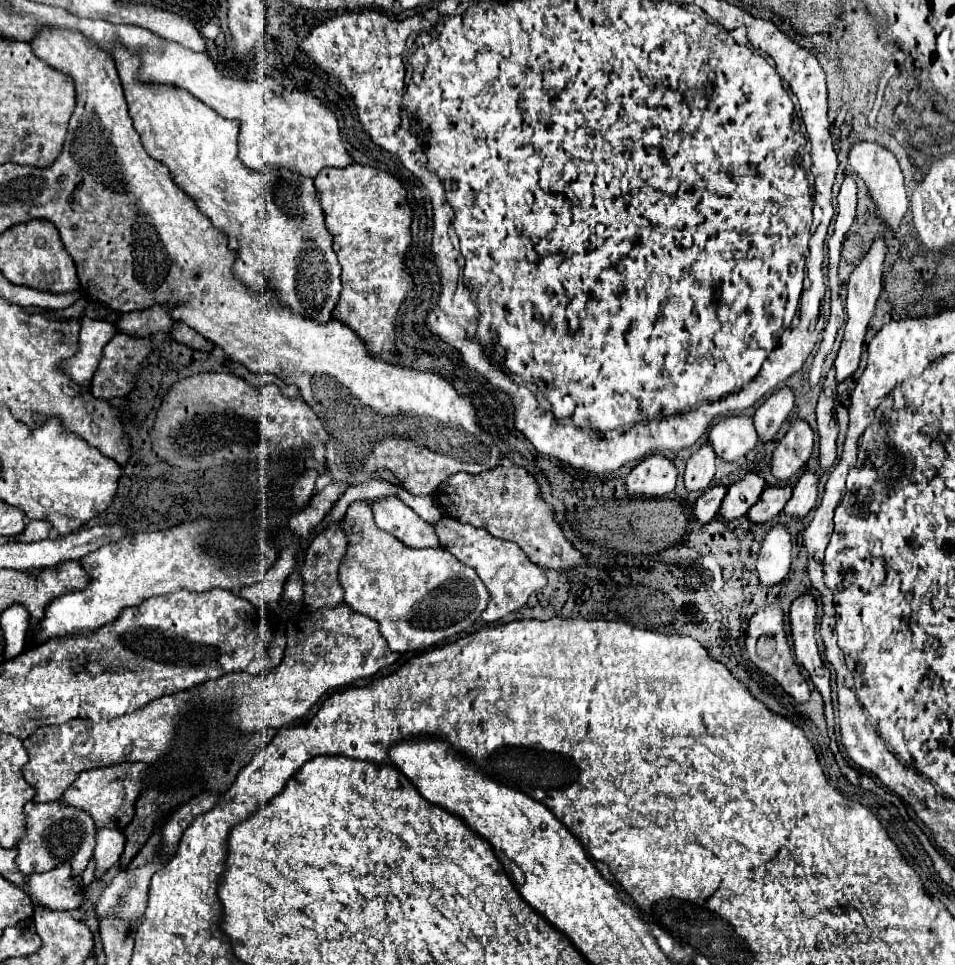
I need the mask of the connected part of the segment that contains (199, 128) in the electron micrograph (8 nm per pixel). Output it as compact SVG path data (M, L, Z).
M116 47L116 67L128 101L130 117L134 119L136 131L140 131L146 151L160 163L164 163L174 175L174 183L190 195L198 209L208 215L214 227L222 229L230 237L230 245L236 247L238 257L234 263L236 277L242 279L248 287L262 289L262 277L268 281L266 287L276 291L276 299L284 305L290 305L296 313L330 319L332 309L338 303L340 295L340 265L332 249L332 235L324 225L324 211L314 187L314 179L300 177L294 171L274 171L268 177L256 169L246 167L238 159L238 129L240 123L220 117L212 107L196 101L188 91L170 87L170 85L140 85L136 83L136 69L140 67L138 55Z

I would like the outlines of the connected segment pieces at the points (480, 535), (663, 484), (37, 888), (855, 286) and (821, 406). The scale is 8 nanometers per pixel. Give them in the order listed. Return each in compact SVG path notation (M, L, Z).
M442 515L432 527L438 535L440 547L450 551L464 565L474 567L476 573L480 575L480 579L484 581L484 585L490 593L488 607L482 613L482 619L486 623L494 623L494 621L502 619L504 615L520 609L532 593L536 593L538 589L542 589L546 585L542 567L534 565L516 543L496 539L484 529L476 529L472 525L462 525L456 519L452 519L450 515Z
M650 455L632 469L632 473L624 479L624 487L630 495L646 495L656 499L674 491L676 475L678 471L670 459Z
M60 865L48 873L32 873L22 889L30 895L34 907L70 911L82 905L80 877L72 877L70 865Z
M876 239L868 251L868 255L860 261L860 265L852 271L846 287L848 287L848 299L846 299L846 325L844 325L844 337L842 337L842 345L840 351L836 355L834 361L834 369L836 369L836 379L838 383L846 381L860 363L860 353L862 353L862 345L864 345L864 335L868 329L868 321L874 315L874 307L876 301L880 297L880 289L882 289L882 263L884 263L884 255L886 255L886 243L884 239Z
M834 369L828 371L824 379L824 391L820 393L816 405L816 421L818 421L818 447L820 447L820 469L828 471L836 461L836 437L838 437L838 423L834 415L834 395L830 391L836 389Z

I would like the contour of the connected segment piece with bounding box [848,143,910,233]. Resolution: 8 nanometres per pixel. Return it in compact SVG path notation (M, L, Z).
M856 143L850 151L848 163L854 169L854 173L864 181L868 195L872 197L872 201L876 205L876 217L880 219L880 223L884 227L888 227L894 233L910 207L908 195L904 189L904 181L902 181L902 171L900 171L896 157L888 149L884 149L876 143Z

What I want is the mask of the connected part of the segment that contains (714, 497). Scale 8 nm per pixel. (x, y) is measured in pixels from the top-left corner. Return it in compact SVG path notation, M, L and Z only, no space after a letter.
M712 487L706 493L702 493L692 507L692 521L696 521L700 527L706 525L708 521L712 521L720 509L720 503L722 503L726 491L728 491L726 487Z

